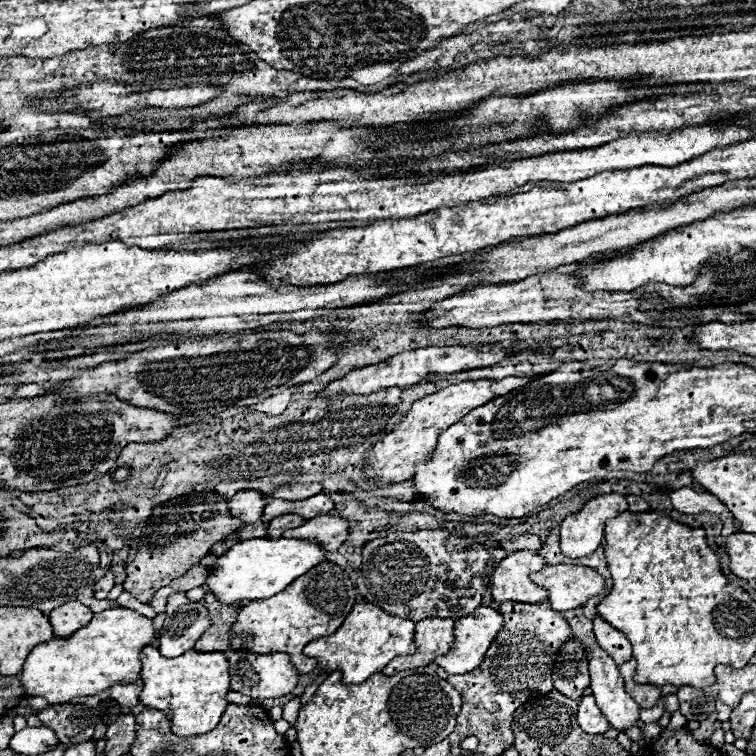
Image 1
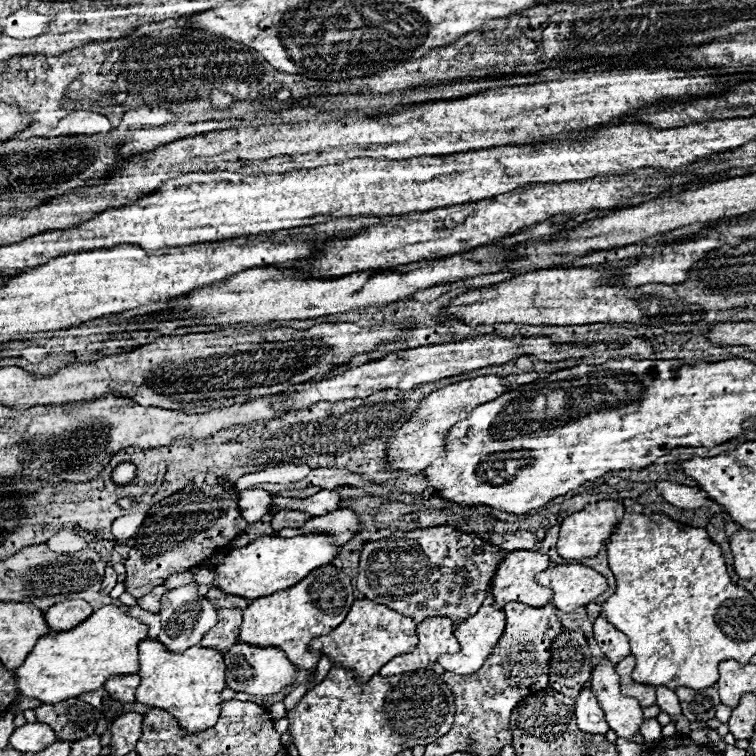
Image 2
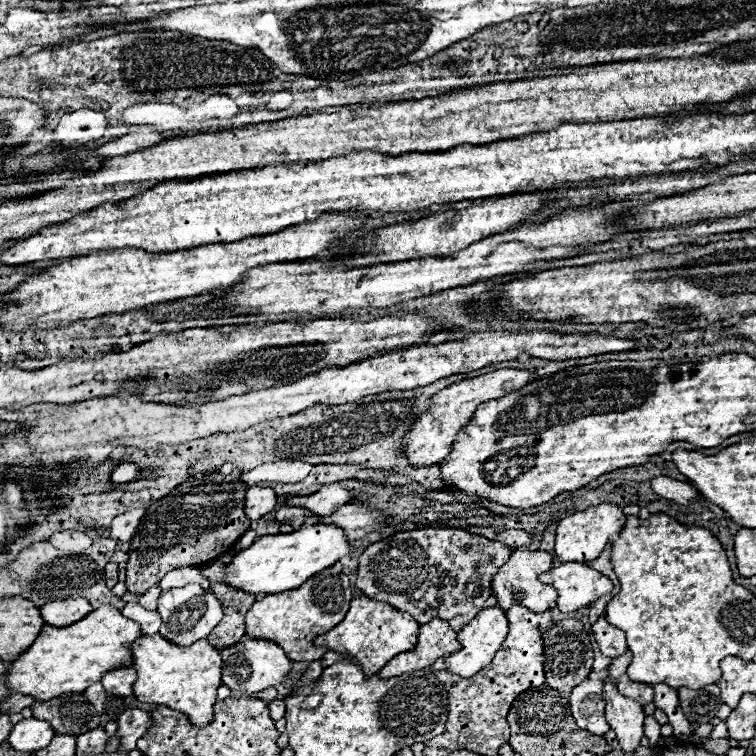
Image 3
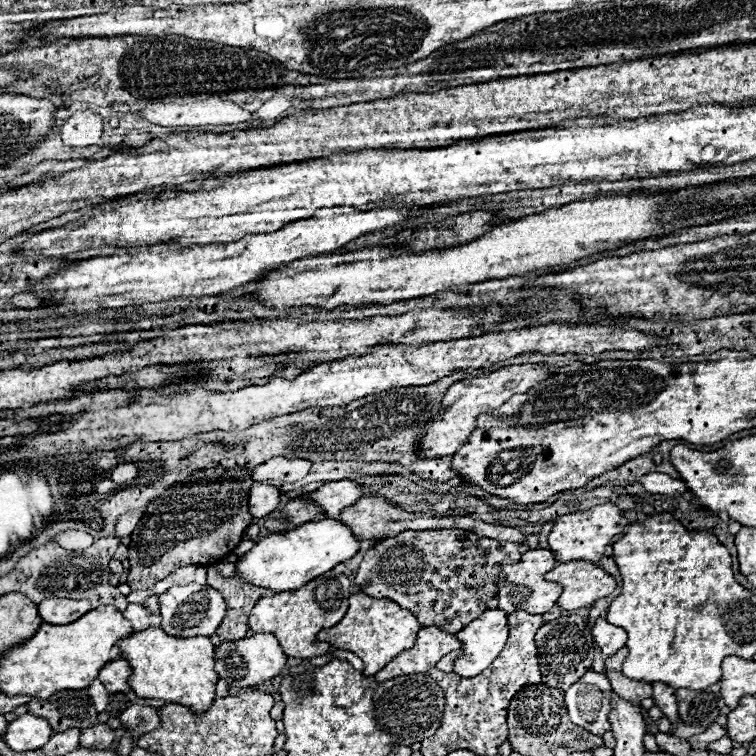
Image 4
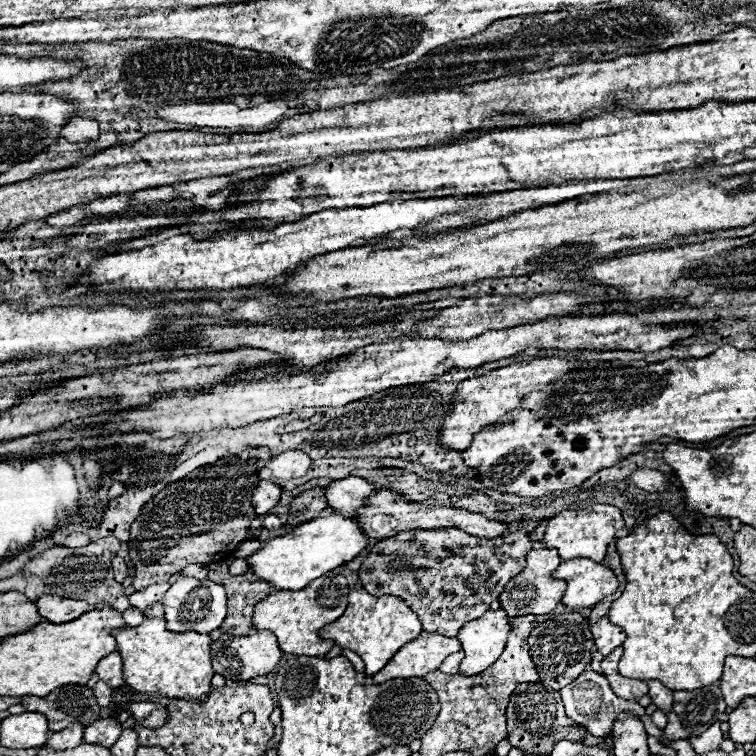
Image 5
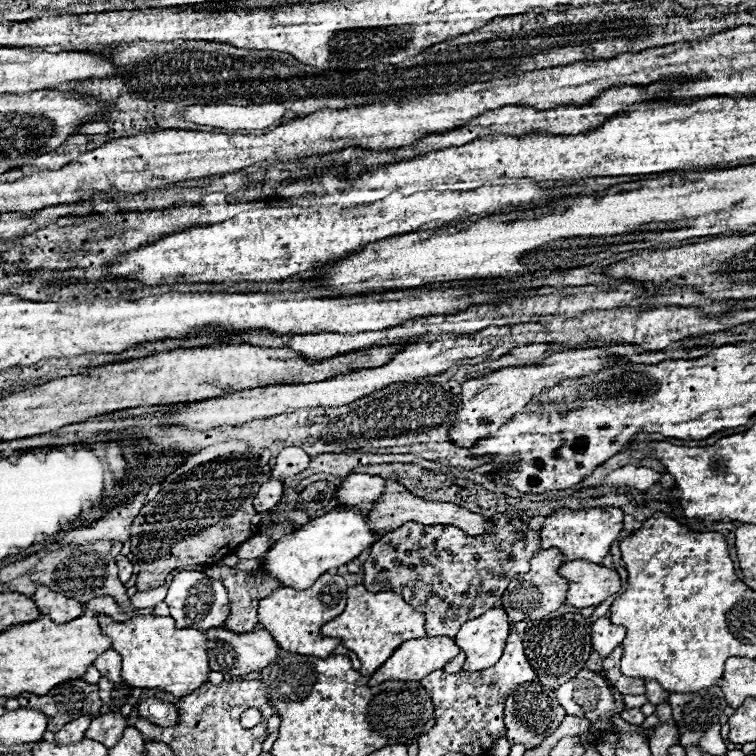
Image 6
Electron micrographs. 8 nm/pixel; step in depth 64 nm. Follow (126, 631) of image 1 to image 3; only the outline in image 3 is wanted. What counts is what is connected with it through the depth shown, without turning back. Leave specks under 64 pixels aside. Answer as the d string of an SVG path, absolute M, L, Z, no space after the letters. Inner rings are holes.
M112 604L100 606L84 620L66 628L46 624L36 642L10 664L6 684L12 692L20 692L36 700L52 700L68 692L84 692L88 686L100 682L104 672L132 666L132 652L128 652L128 644L132 644L132 640L140 634L140 624L122 616L122 612Z

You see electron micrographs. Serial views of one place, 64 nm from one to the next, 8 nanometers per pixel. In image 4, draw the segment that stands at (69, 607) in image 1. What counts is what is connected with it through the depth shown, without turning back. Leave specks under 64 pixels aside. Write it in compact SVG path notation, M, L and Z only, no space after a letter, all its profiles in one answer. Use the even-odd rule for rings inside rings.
M48 598L38 604L38 614L42 616L42 620L54 626L70 624L90 610L92 606L88 600L72 600L72 598Z

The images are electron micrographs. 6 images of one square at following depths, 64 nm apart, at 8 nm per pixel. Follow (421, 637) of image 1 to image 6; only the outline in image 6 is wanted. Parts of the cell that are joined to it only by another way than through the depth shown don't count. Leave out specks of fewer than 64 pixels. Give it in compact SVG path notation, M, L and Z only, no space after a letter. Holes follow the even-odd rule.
M424 636L424 638L408 640L374 672L374 676L370 678L368 684L376 686L376 684L382 684L386 680L410 680L410 682L412 680L422 680L430 672L444 668L444 664L458 654L460 654L460 646L448 636Z

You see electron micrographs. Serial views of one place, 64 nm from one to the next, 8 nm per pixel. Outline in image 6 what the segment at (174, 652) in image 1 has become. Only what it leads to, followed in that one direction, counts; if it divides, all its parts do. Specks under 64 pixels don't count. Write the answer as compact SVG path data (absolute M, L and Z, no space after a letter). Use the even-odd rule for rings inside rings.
M184 570L174 576L164 602L170 608L170 616L174 618L176 628L198 628L200 632L208 632L210 628L222 626L230 612L224 584L220 580L208 578L204 572L194 570Z

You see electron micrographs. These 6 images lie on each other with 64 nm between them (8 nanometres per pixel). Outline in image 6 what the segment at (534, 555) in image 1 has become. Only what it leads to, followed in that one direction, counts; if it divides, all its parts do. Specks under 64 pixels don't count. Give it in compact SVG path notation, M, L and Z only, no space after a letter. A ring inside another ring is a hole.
M556 548L550 550L540 550L536 556L530 560L530 572L514 576L502 596L502 608L508 612L508 618L512 622L520 620L538 620L548 616L550 612L558 610L566 602L566 592L568 592L568 580L558 576L558 568L562 566L562 554Z

